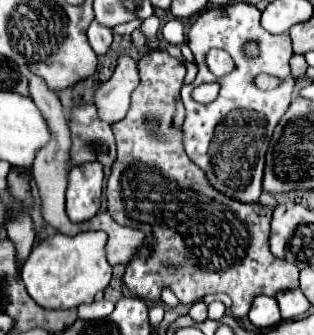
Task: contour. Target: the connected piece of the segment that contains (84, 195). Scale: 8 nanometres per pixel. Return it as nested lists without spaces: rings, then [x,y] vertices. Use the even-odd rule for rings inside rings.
[[[100,162],[72,166],[66,190],[66,212],[72,222],[86,222],[102,206],[104,172]]]

